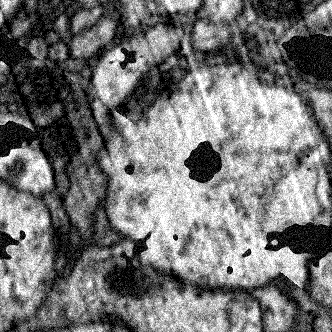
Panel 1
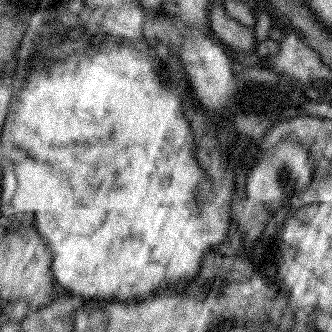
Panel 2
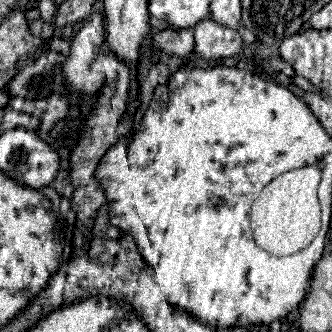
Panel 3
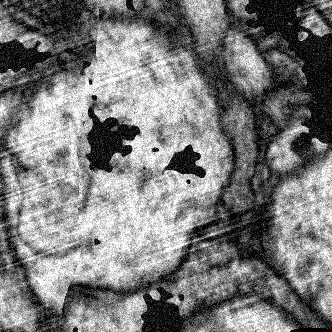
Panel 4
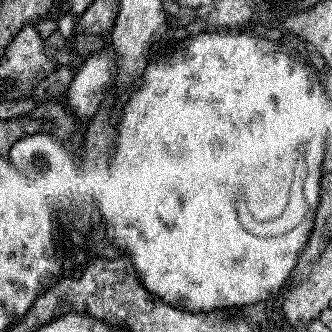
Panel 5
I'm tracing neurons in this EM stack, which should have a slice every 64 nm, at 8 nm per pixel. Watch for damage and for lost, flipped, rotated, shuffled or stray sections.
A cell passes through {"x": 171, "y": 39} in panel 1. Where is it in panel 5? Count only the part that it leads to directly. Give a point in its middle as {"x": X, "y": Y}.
{"x": 86, "y": 88}

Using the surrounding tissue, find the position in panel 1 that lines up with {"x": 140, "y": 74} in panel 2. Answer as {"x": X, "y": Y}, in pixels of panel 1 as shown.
{"x": 195, "y": 87}

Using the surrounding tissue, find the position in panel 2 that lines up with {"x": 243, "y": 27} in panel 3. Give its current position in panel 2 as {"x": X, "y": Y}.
{"x": 74, "y": 4}

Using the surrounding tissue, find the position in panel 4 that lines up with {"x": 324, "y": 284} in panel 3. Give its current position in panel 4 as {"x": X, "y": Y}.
{"x": 14, "y": 281}

